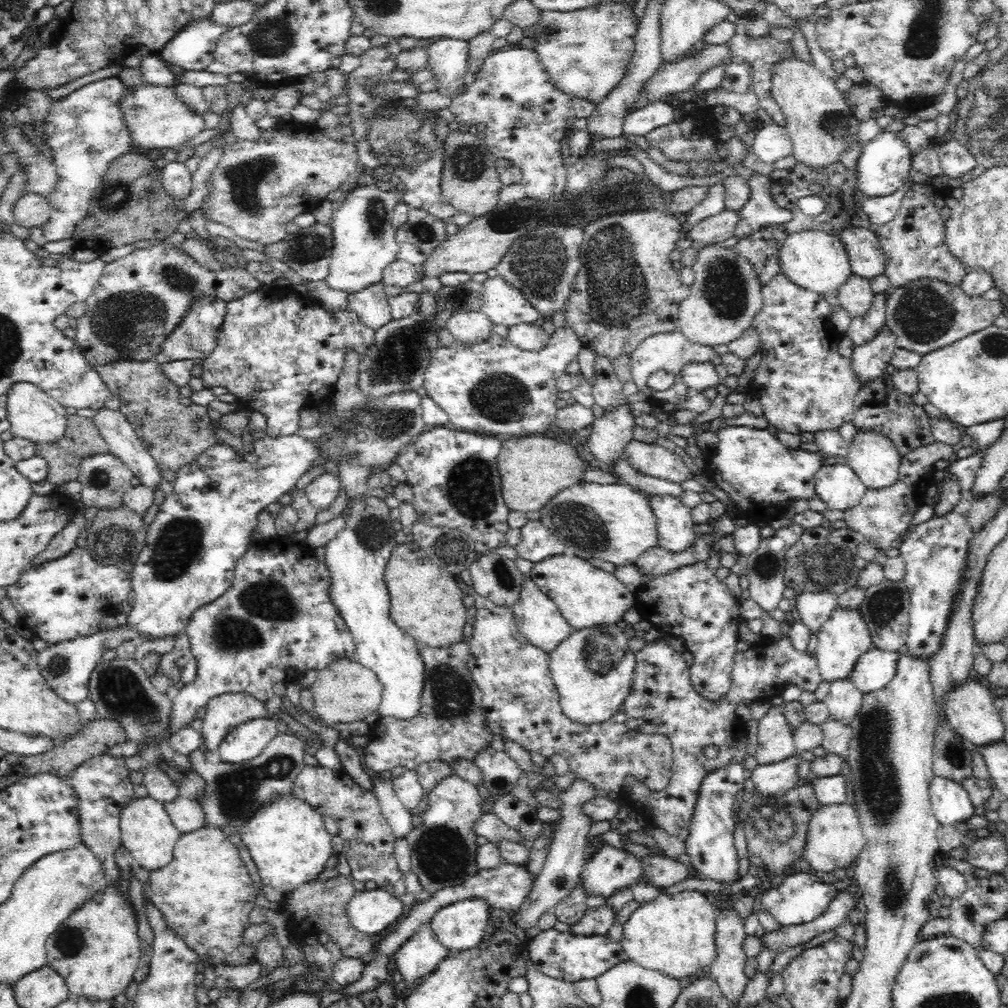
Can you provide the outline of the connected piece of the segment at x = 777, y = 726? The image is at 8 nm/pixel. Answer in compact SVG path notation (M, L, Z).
M771 706L758 722L758 765L772 764L797 754L793 730L789 728L783 708Z

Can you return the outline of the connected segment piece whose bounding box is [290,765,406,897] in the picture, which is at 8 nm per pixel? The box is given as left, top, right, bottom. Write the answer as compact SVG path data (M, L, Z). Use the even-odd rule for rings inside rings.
M306 765L294 779L290 795L305 800L319 814L336 821L338 834L344 839L343 852L350 865L352 879L359 882L373 880L378 888L397 897L406 893L405 876L395 856L394 833L373 790L362 789L342 768L332 770L321 765Z

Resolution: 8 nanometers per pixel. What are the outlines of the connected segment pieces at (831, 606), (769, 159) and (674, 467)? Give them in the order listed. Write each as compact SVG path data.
M802 591L797 594L795 600L800 621L810 629L810 634L817 634L822 623L826 622L838 608L837 598L828 591Z
M765 123L757 128L750 151L756 154L762 162L773 164L780 158L786 158L792 154L793 144L787 130L776 123Z
M632 439L624 449L624 458L637 472L653 478L681 483L693 474L678 454L664 446Z

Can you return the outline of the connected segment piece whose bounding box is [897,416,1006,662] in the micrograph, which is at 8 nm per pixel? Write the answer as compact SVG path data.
M1006 416L990 422L978 423L963 427L962 432L973 438L976 452L966 458L952 459L949 465L949 475L958 479L959 498L958 504L943 517L933 516L926 522L913 526L913 531L901 542L897 543L899 556L905 562L905 575L902 584L910 595L910 614L907 639L907 650L926 662L938 650L942 636L946 632L946 624L952 614L952 604L956 594L960 592L960 582L964 580L966 566L968 566L968 548L970 540L982 526L1002 508L1006 506L1006 495L1002 489L993 490L990 494L982 496L972 495L972 486L984 462L984 450L996 442L998 436L1004 432Z

